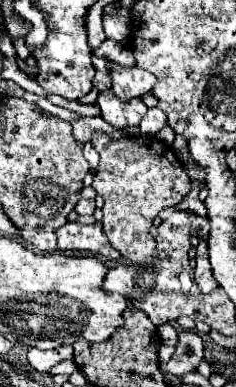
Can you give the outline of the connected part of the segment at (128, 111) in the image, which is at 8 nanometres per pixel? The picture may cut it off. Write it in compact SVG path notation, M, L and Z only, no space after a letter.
M113 91L99 93L97 105L101 109L101 117L117 129L139 125L139 121L147 113L147 105L143 103L141 97L133 97L131 101L121 101Z

